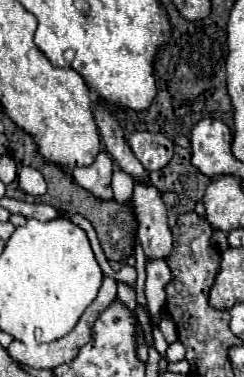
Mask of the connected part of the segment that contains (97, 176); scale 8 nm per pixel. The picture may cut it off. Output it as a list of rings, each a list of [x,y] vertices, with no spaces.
[[[97,153],[91,165],[75,167],[71,175],[81,187],[93,191],[93,195],[97,195],[99,199],[113,199],[113,191],[111,191],[113,161],[107,153]]]

